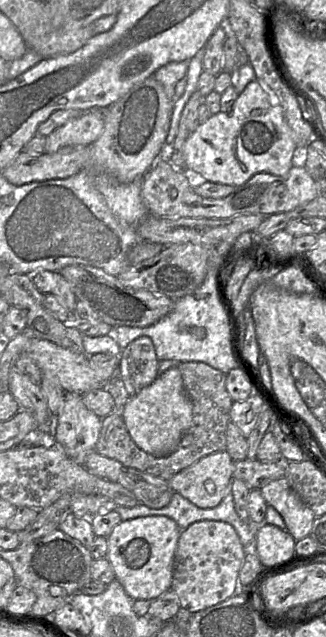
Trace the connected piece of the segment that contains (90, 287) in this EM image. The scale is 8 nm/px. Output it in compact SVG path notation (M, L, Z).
M71 265L59 273L67 280L77 300L83 301L98 314L101 321L115 326L146 327L155 324L174 309L172 299L124 286L116 276L88 265Z

